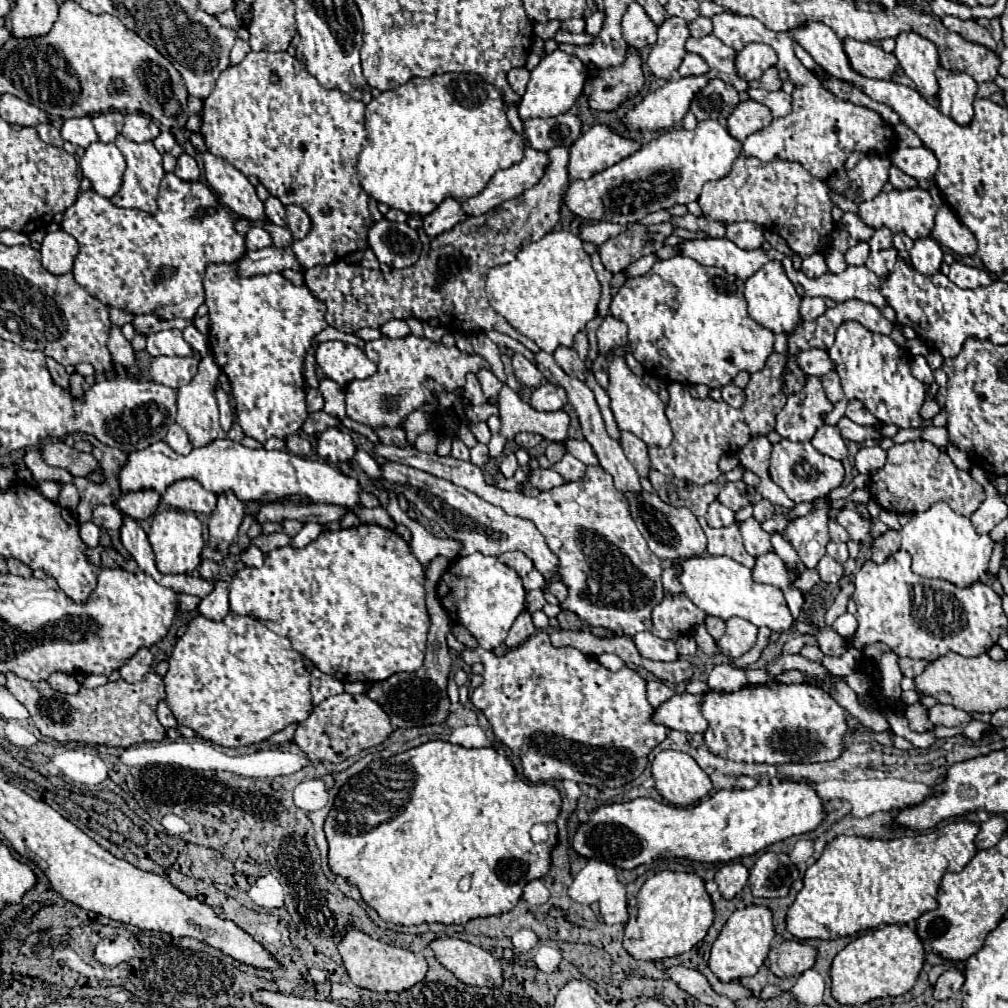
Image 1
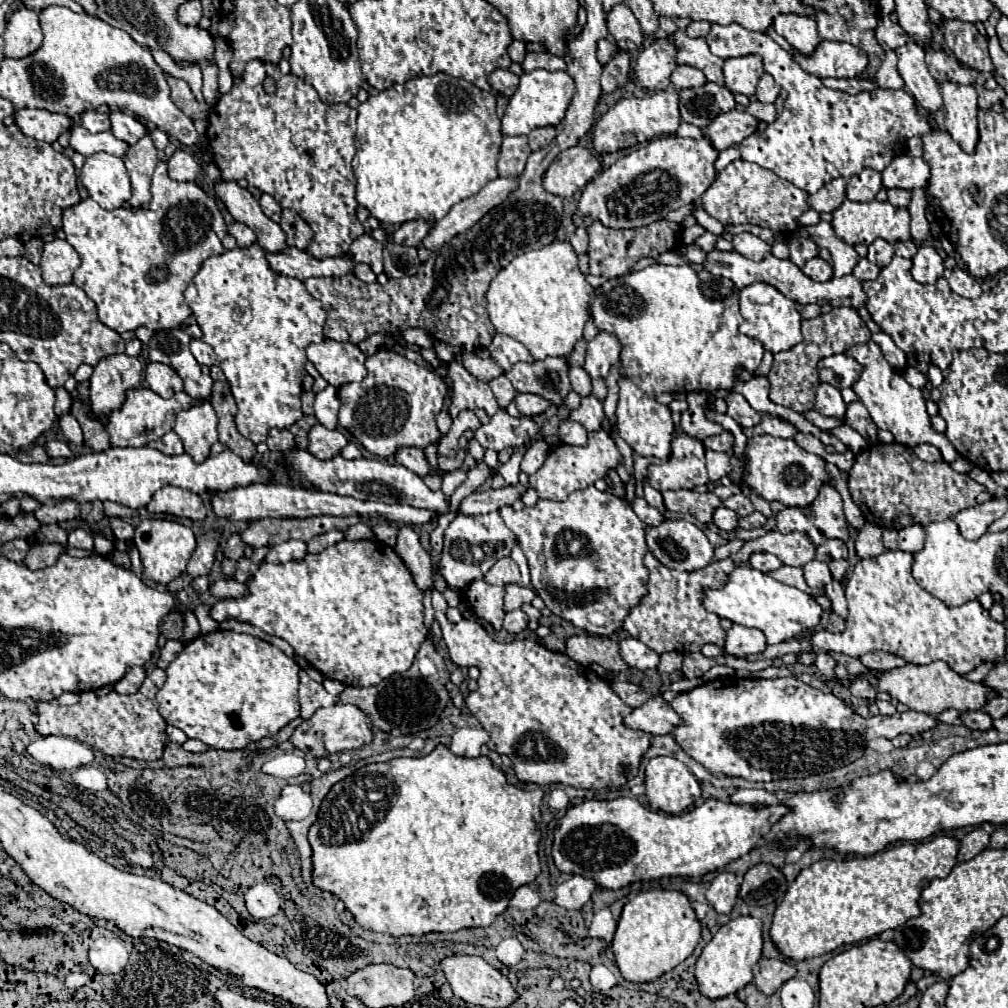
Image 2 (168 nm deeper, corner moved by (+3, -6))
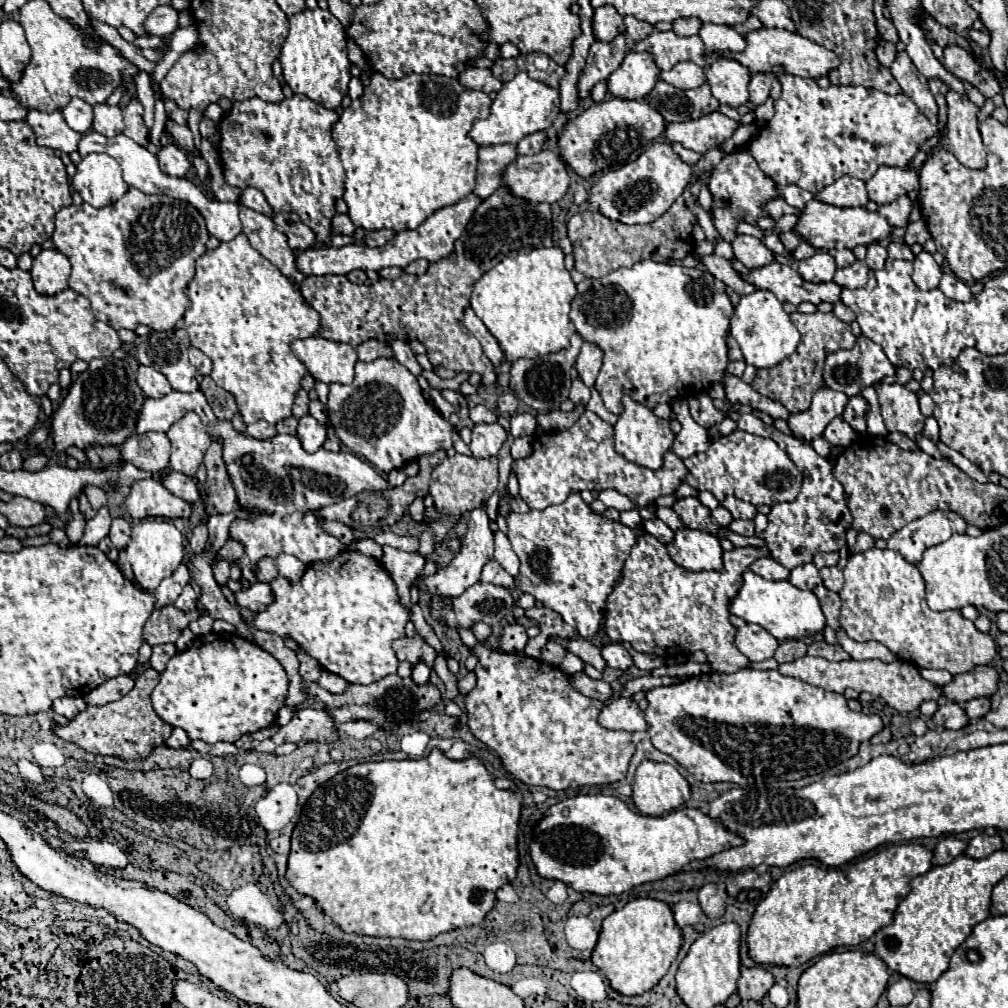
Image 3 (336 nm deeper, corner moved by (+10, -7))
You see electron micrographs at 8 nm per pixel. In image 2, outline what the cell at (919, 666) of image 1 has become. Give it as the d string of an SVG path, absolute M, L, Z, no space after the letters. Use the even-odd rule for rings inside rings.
M871 651L871 653L865 653L863 657L859 657L859 661L867 667L867 669L895 669L895 667L901 667L905 665L905 659L897 657L897 655L891 655L891 653L885 653L885 651Z

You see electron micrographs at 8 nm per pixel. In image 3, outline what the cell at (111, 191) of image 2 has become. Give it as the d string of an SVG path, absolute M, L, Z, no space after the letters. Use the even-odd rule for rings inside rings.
M88 154L78 164L76 176L72 178L72 188L80 192L84 202L94 208L104 208L120 200L128 184L122 178L120 164L108 154Z

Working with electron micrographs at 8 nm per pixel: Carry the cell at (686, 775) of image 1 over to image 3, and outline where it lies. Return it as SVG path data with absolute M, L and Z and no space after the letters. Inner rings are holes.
M644 760L632 782L632 800L642 814L662 816L690 798L686 778L670 764Z

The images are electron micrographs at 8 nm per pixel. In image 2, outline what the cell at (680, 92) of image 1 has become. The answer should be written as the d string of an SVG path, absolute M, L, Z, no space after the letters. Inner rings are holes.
M669 87L665 91L657 91L653 95L645 95L641 99L629 97L619 99L615 105L609 107L607 113L603 113L595 125L593 125L593 149L597 153L615 153L645 141L651 141L655 137L667 137L673 135L681 123L679 115L679 95L677 89Z

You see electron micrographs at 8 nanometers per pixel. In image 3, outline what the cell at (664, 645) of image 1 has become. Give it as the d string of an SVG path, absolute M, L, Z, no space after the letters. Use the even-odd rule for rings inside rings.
M612 642L608 646L602 648L602 658L606 660L606 664L610 668L618 668L618 670L628 670L630 666L634 666L634 660L630 656L630 652L620 644L620 642Z

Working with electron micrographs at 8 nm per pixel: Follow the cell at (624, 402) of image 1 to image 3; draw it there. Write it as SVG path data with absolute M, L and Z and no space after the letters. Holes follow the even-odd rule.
M630 396L622 398L624 410L618 416L618 422L614 424L614 448L618 454L622 454L626 460L646 466L650 470L658 470L662 466L664 454L670 450L674 442L674 434L668 426L668 420L658 418L648 406L634 402Z

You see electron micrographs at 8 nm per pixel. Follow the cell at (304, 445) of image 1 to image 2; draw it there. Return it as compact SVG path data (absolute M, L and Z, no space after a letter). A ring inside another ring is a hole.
M271 429L265 443L267 443L267 447L271 451L283 453L283 451L287 451L287 449L291 449L295 445L295 437L287 429Z

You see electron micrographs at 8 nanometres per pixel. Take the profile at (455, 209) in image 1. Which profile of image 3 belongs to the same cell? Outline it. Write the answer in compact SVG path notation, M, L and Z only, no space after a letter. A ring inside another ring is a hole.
M376 230L376 232L368 232L366 234L366 244L368 246L384 246L386 242L390 242L396 234L392 230Z

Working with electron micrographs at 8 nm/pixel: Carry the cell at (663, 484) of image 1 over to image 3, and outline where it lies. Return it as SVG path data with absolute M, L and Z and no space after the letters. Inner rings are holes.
M680 498L674 502L672 510L680 516L680 520L684 522L686 528L696 528L696 530L704 530L710 534L716 534L716 526L710 520L710 508L704 506L698 498Z

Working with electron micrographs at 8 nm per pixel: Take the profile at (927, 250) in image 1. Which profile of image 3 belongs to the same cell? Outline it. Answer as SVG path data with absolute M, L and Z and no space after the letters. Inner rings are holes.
M920 252L916 258L914 258L914 272L912 272L912 280L914 284L920 288L920 290L934 290L940 282L940 276L942 276L942 270L940 266L934 262L932 254L928 252Z

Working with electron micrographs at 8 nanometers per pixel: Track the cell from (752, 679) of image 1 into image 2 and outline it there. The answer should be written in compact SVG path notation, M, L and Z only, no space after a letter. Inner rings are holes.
M885 551L871 559L861 559L849 581L845 585L845 597L849 605L849 619L843 633L815 633L811 643L815 653L837 651L851 657L859 657L863 653L881 649L893 655L903 657L907 663L927 665L931 661L945 661L955 673L969 673L981 663L997 663L1005 657L1005 627L989 617L989 611L981 607L979 601L969 601L961 607L947 607L939 599L931 597L911 575L913 555L905 551Z

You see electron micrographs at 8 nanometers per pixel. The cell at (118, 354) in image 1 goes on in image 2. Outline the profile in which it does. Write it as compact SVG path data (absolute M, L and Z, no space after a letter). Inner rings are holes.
M125 353L103 357L89 379L87 405L91 405L91 413L105 423L107 413L119 409L127 399L127 389L141 387L141 371L143 365L137 357L127 357Z

